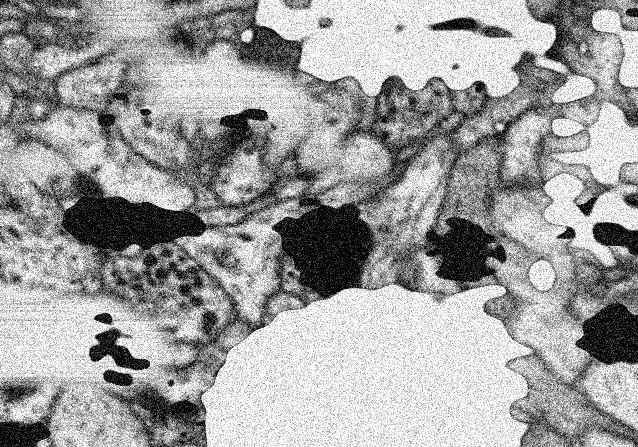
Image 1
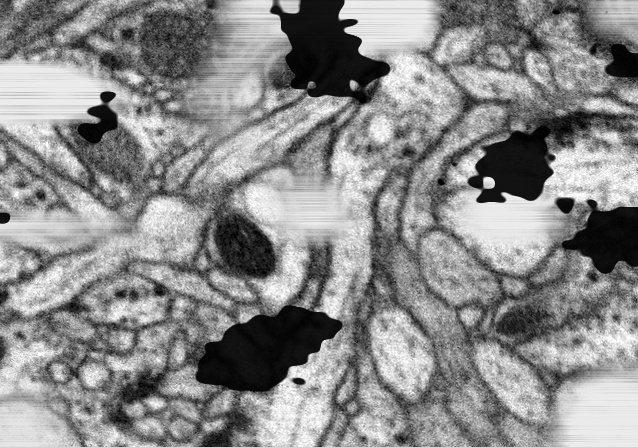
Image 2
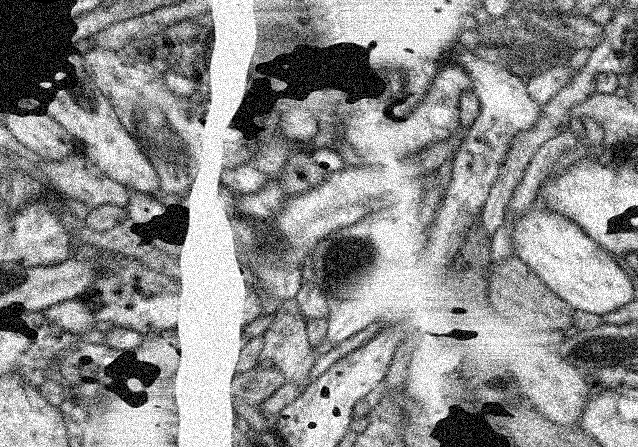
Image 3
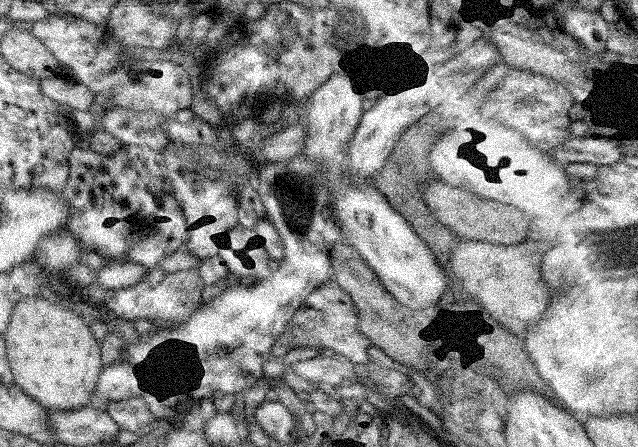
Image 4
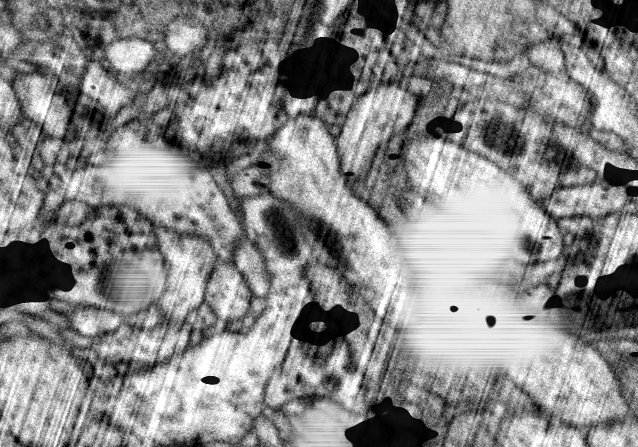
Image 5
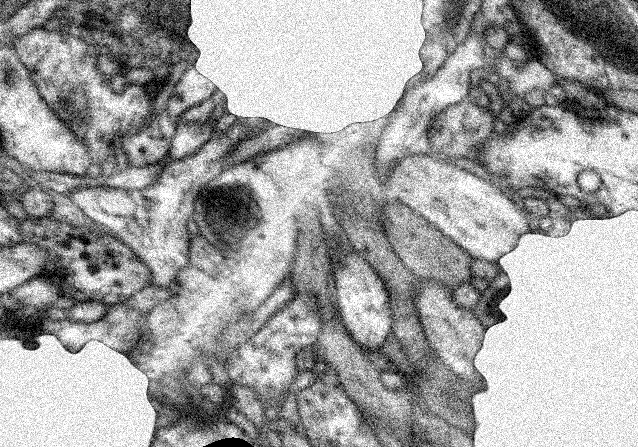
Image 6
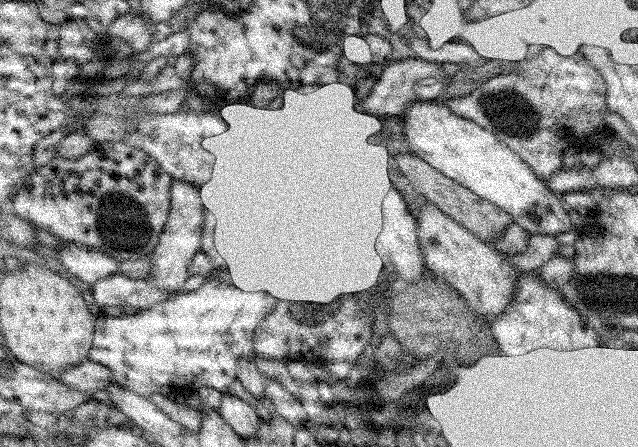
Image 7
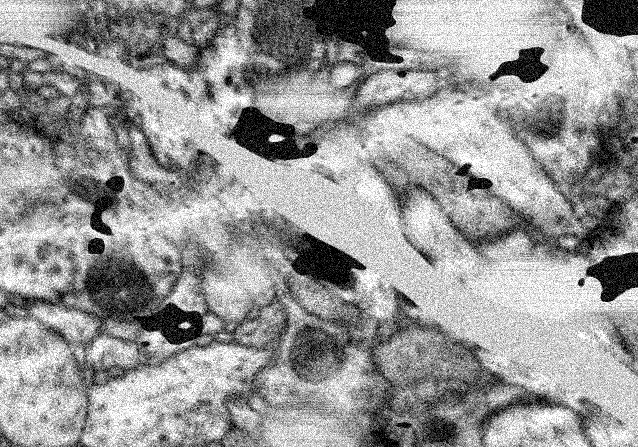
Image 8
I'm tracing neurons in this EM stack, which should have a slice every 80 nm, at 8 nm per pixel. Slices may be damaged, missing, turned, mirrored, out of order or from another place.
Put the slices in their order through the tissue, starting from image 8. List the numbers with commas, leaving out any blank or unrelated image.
8, 7, 5, 4, 1, 6, 3, 2

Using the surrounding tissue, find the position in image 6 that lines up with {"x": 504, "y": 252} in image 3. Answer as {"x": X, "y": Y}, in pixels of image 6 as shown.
{"x": 400, "y": 207}

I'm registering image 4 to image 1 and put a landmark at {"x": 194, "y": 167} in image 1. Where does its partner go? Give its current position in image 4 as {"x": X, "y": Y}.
{"x": 191, "y": 57}

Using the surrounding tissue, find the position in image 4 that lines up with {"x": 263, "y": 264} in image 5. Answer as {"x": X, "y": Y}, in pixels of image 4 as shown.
{"x": 276, "y": 229}

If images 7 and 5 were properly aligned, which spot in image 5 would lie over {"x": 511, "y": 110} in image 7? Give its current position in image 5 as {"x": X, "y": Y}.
{"x": 502, "y": 131}

